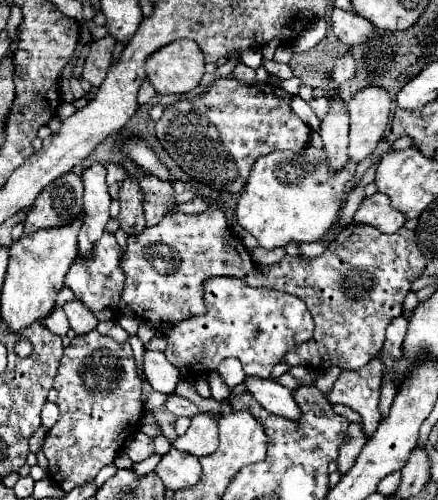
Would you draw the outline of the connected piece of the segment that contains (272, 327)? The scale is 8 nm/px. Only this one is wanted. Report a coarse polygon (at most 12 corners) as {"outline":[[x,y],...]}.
{"outline":[[210,278],[208,312],[176,324],[166,358],[208,374],[238,358],[270,378],[314,332],[306,304]]}

